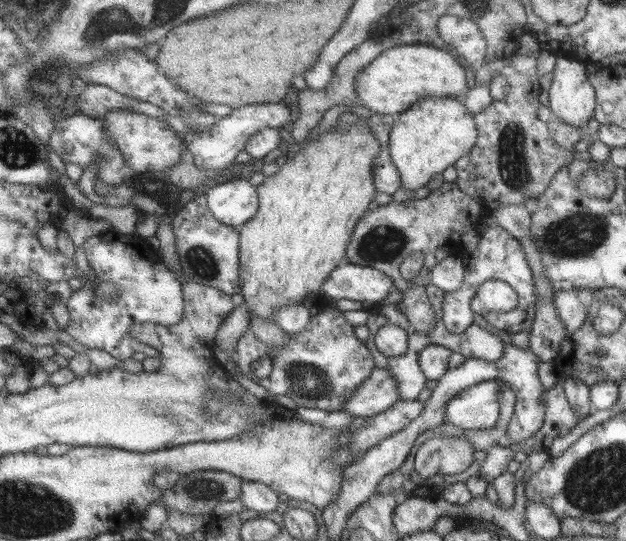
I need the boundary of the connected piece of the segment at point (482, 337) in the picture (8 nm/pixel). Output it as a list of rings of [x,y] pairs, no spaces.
[[[480,325],[470,327],[462,335],[458,335],[458,343],[462,343],[462,353],[467,358],[493,362],[503,354],[503,341],[500,337]]]

